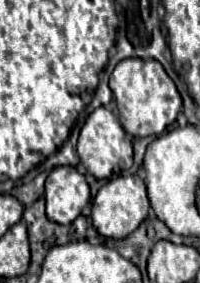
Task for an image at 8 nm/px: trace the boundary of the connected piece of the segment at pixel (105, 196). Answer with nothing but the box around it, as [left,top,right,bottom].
[92,174,150,240]

